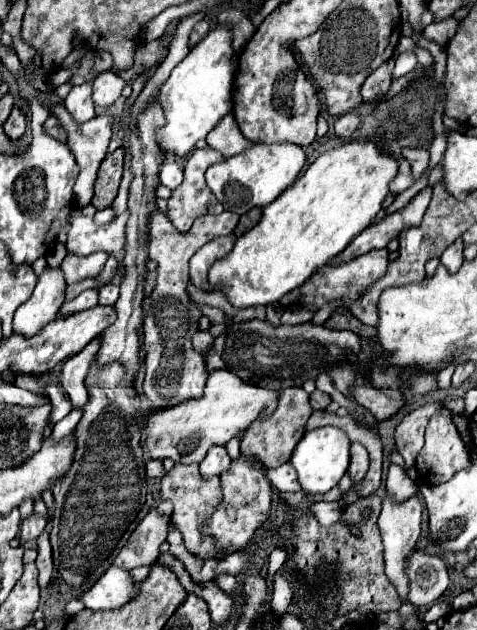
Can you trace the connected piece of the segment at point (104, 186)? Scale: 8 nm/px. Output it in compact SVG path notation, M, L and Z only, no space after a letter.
M117 148L115 152L105 156L105 160L99 168L99 176L95 182L95 196L91 200L93 208L103 210L107 206L111 206L111 202L115 200L117 190L119 190L121 172L123 172L123 148Z

